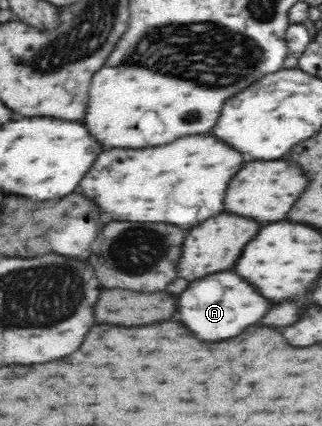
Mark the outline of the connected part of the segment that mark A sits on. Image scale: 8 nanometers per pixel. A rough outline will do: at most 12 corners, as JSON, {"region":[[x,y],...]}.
{"region":[[233,271],[193,281],[183,323],[225,341],[261,321],[269,299]]}

